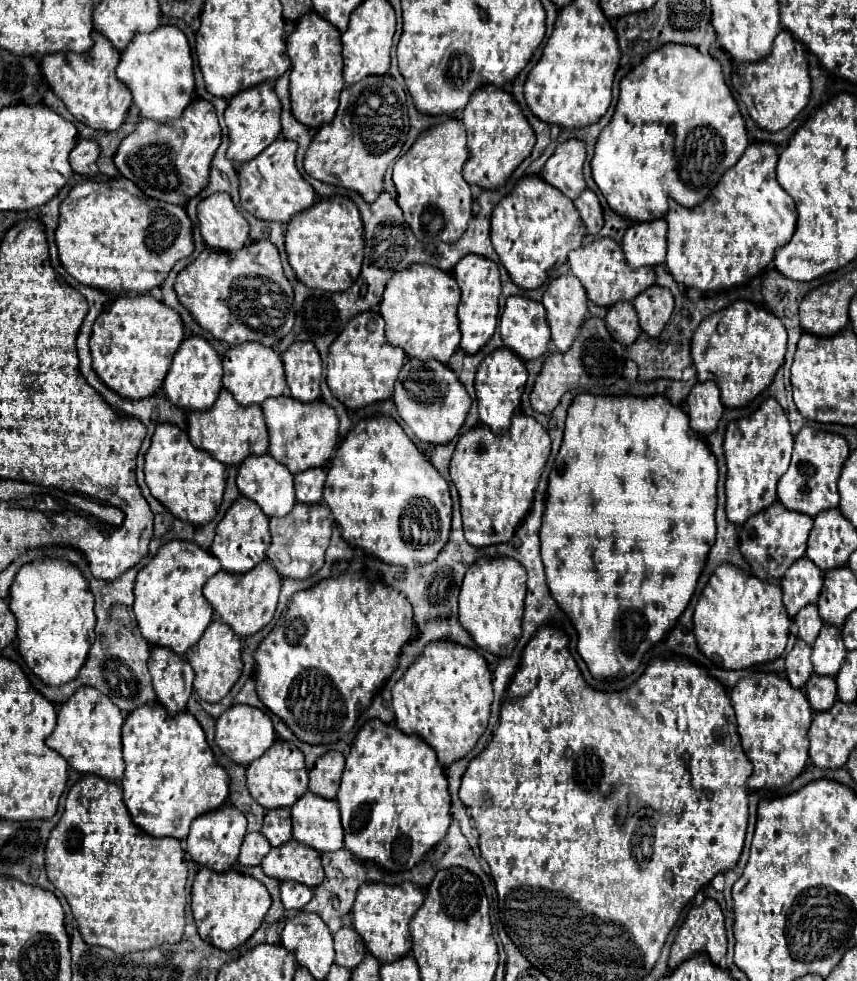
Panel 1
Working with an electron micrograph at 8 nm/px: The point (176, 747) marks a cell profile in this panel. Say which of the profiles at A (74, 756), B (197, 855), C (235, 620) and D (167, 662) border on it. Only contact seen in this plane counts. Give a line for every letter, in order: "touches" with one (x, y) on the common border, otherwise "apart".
A: touches (122, 745)
B: touches (202, 815)
C: apart
D: touches (167, 710)

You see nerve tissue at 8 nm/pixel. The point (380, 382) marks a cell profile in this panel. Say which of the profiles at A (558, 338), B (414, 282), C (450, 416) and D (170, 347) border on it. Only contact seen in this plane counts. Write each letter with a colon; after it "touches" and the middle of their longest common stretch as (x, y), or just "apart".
A: apart
B: touches (385, 336)
C: touches (397, 377)
D: apart

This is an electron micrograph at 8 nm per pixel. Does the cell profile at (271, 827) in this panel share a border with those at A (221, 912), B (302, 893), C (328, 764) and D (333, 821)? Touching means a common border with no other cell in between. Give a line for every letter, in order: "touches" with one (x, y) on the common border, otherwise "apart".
A: apart
B: apart
C: apart
D: touches (291, 823)

